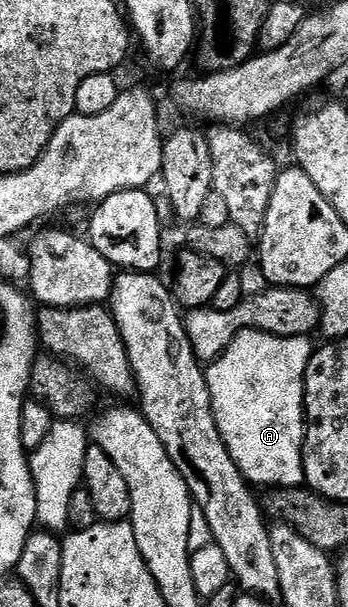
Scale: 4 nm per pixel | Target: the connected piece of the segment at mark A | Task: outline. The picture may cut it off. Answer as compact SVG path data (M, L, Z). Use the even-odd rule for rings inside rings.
M242 330L240 334L235 336L235 340L229 347L221 353L221 357L215 361L208 363L205 370L205 379L207 380L207 388L211 396L211 404L213 405L213 415L217 421L217 427L221 433L223 444L227 444L227 452L231 452L231 460L235 460L235 464L241 469L241 473L245 475L245 481L254 487L265 486L261 488L284 488L286 486L305 486L305 469L303 468L303 444L305 443L305 373L307 372L307 364L309 358L314 352L314 343L309 343L308 337L304 338L280 338L274 334L265 334L261 330Z

